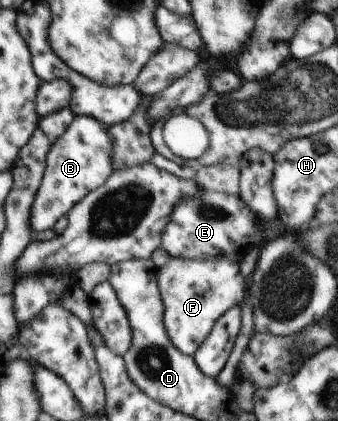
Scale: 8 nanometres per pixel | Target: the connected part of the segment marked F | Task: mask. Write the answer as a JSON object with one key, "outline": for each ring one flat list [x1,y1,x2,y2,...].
{"outline":[[174,258,162,266,158,274,158,287,161,287,165,300,165,326,173,344,185,354,193,356,206,347,206,338,214,335,218,318,226,315,234,306,248,297,249,279,241,274,240,263,229,258,205,260]]}

